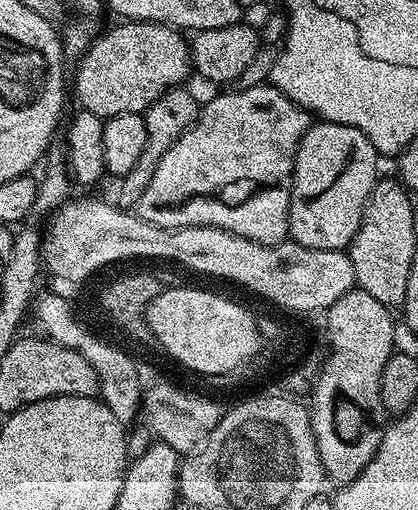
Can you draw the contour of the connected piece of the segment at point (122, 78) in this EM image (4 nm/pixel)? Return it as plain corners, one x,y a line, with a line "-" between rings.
128,21
118,23
115,29
110,29
106,34
95,36
86,52
77,62
78,70
74,73
74,85
72,81
72,93
78,96
79,106
96,114
103,119
112,115
124,115
125,113
145,114
146,108
160,95
164,95
170,89
181,86
186,76
191,76
192,62
190,60
190,47
185,37
179,30
170,25
157,25
151,21

